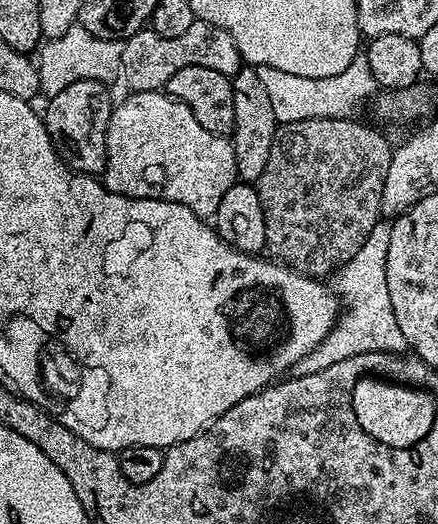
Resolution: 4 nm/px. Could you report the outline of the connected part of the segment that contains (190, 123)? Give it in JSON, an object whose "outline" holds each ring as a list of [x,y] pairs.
{"outline":[[[162,90],[127,95],[111,109],[108,120],[104,175],[108,189],[129,198],[159,198],[184,204],[196,216],[213,219],[224,192],[239,181],[233,141],[208,132],[188,107]]]}

